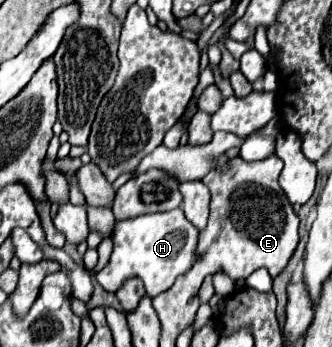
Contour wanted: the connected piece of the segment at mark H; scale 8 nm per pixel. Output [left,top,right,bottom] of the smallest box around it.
[96,209,198,297]

